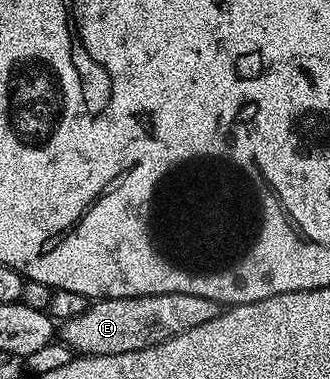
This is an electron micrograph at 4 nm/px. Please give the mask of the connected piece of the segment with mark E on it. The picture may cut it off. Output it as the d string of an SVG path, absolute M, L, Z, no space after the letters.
M187 293L99 299L90 302L89 308L79 313L79 317L64 320L63 342L69 346L70 351L81 357L131 353L159 345L179 333L187 333L187 329L195 329L195 325L215 321L222 310L222 304L211 301L211 297L195 297Z

